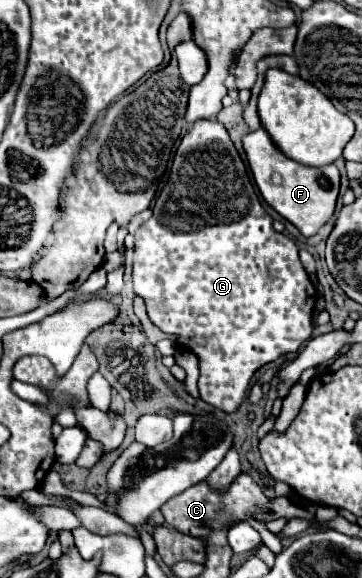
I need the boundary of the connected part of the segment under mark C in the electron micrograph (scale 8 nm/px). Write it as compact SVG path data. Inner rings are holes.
M239 473L225 491L217 491L207 481L199 481L193 487L185 489L183 493L169 499L161 507L161 513L163 513L165 523L169 527L173 527L173 529L177 529L185 535L201 537L201 539L209 537L213 531L219 531L223 527L231 527L231 525L237 525L241 521L247 521L249 517L253 517L261 523L267 523L267 521L273 521L273 519L279 519L279 517L285 517L285 519L291 519L291 517L313 519L313 515L307 513L307 509L303 509L301 505L293 503L287 497L269 499L263 493L263 489L253 481L253 477L247 475L247 473Z

